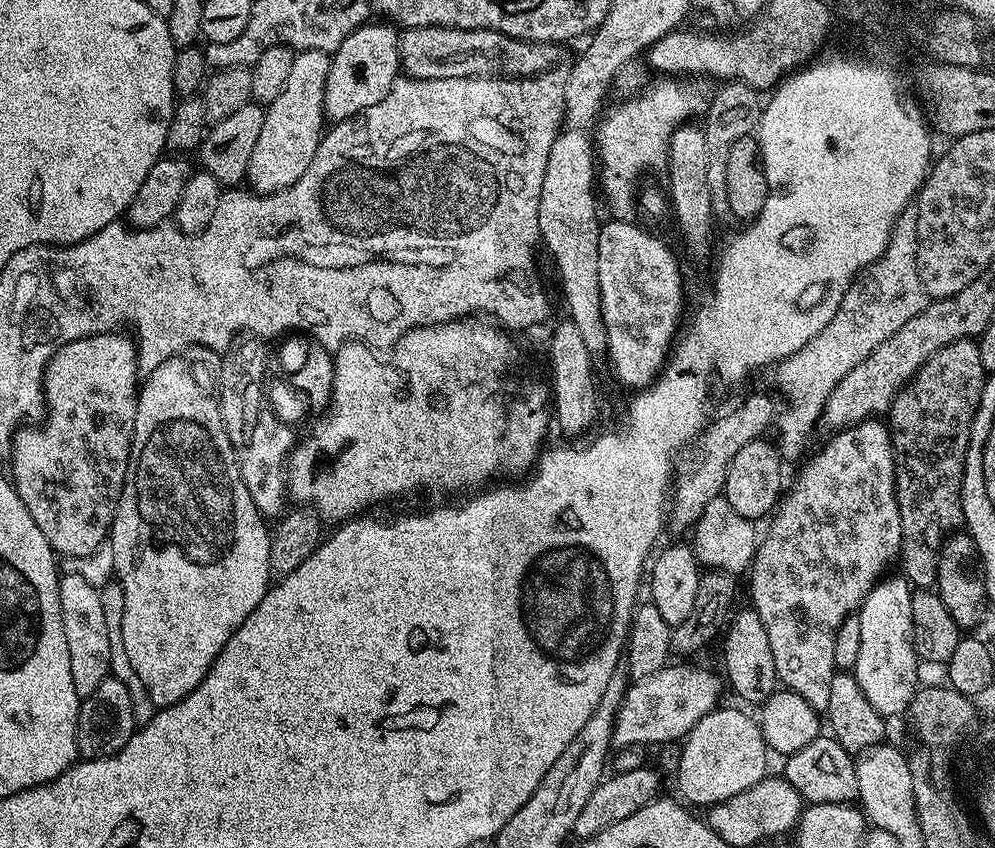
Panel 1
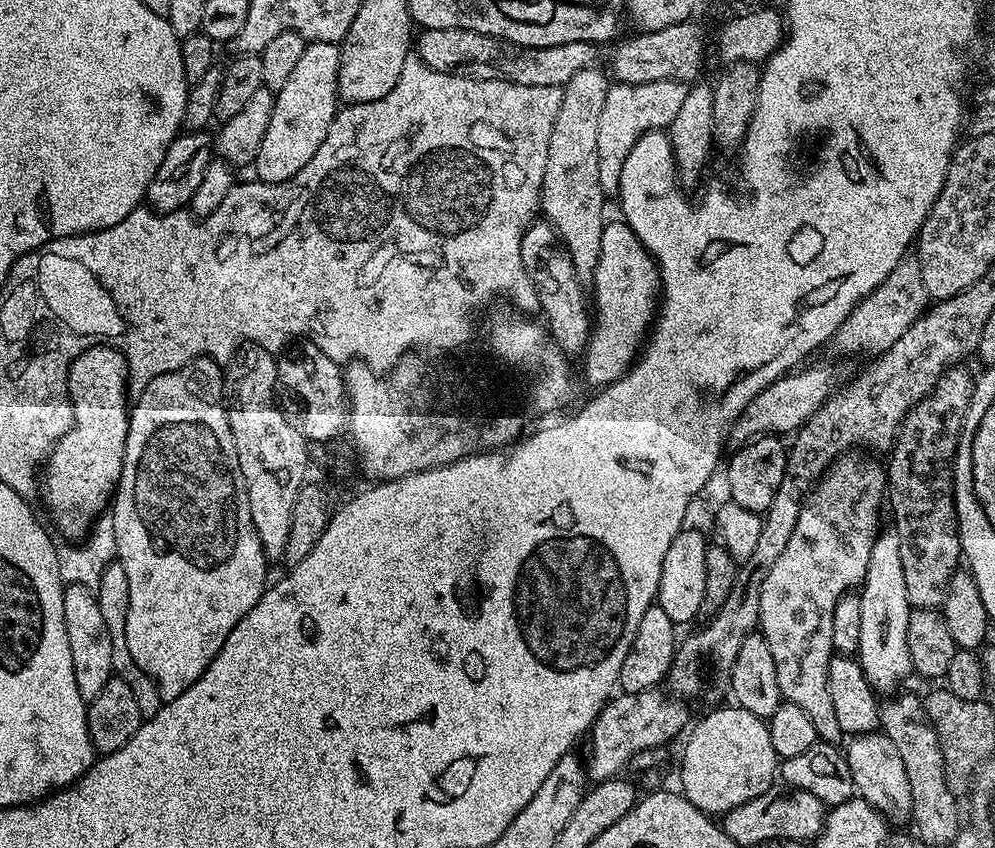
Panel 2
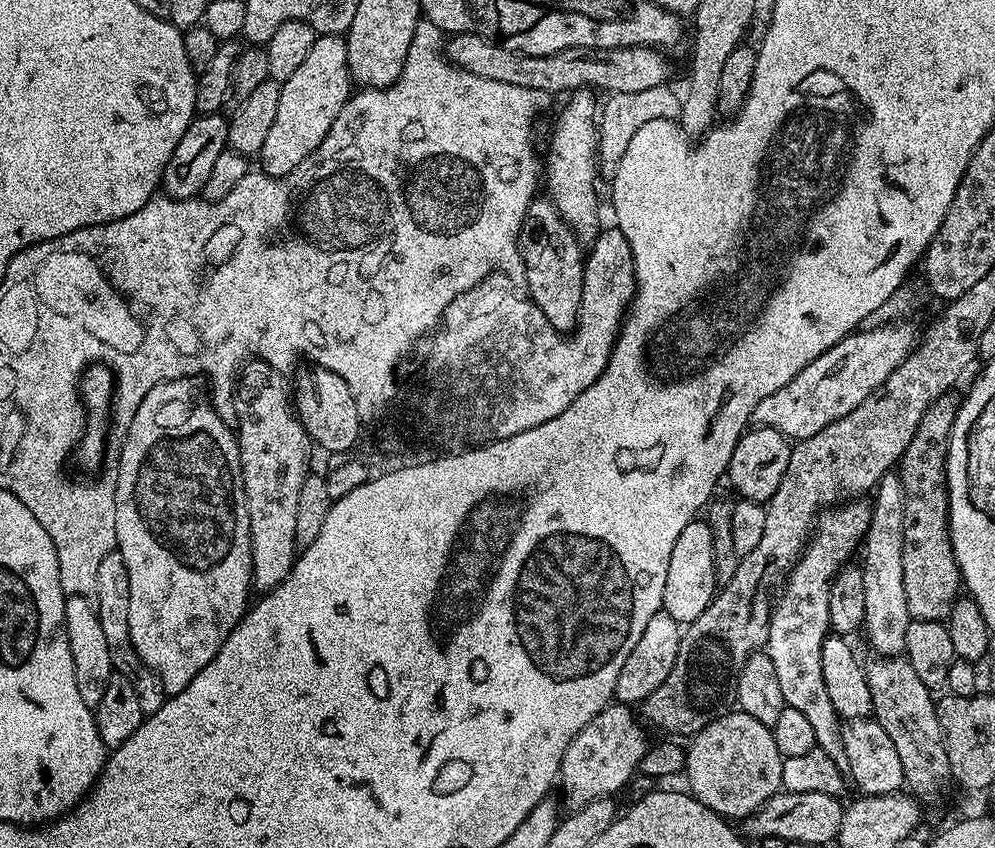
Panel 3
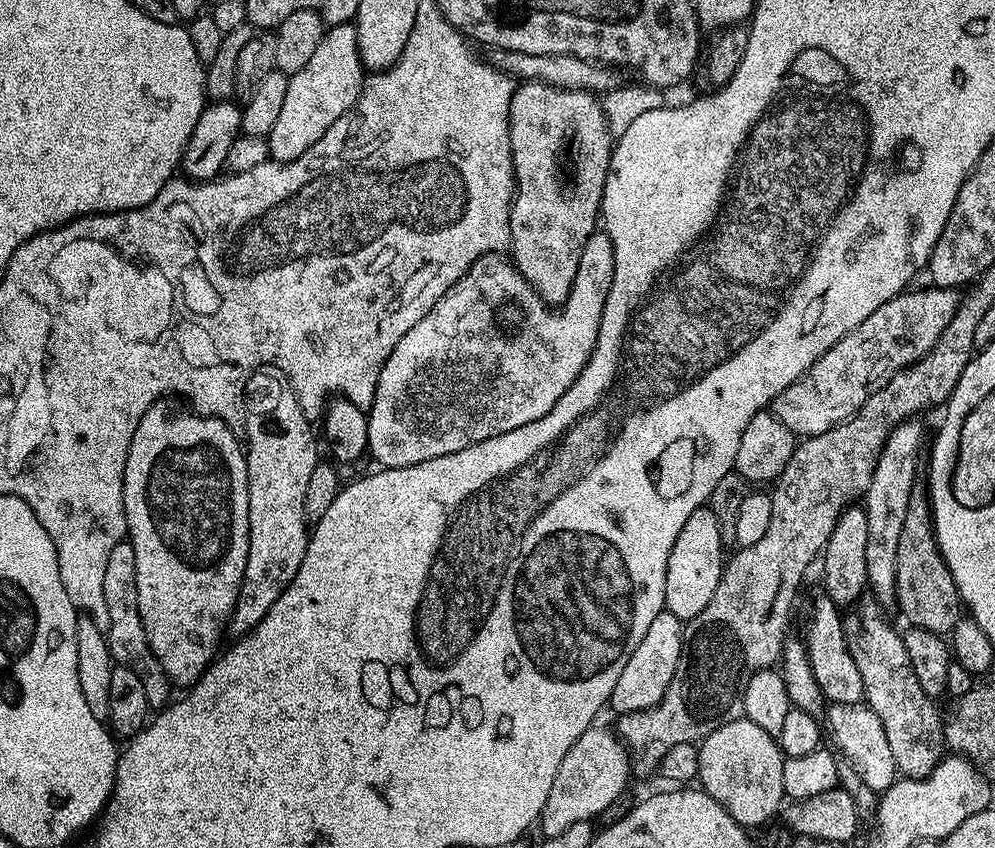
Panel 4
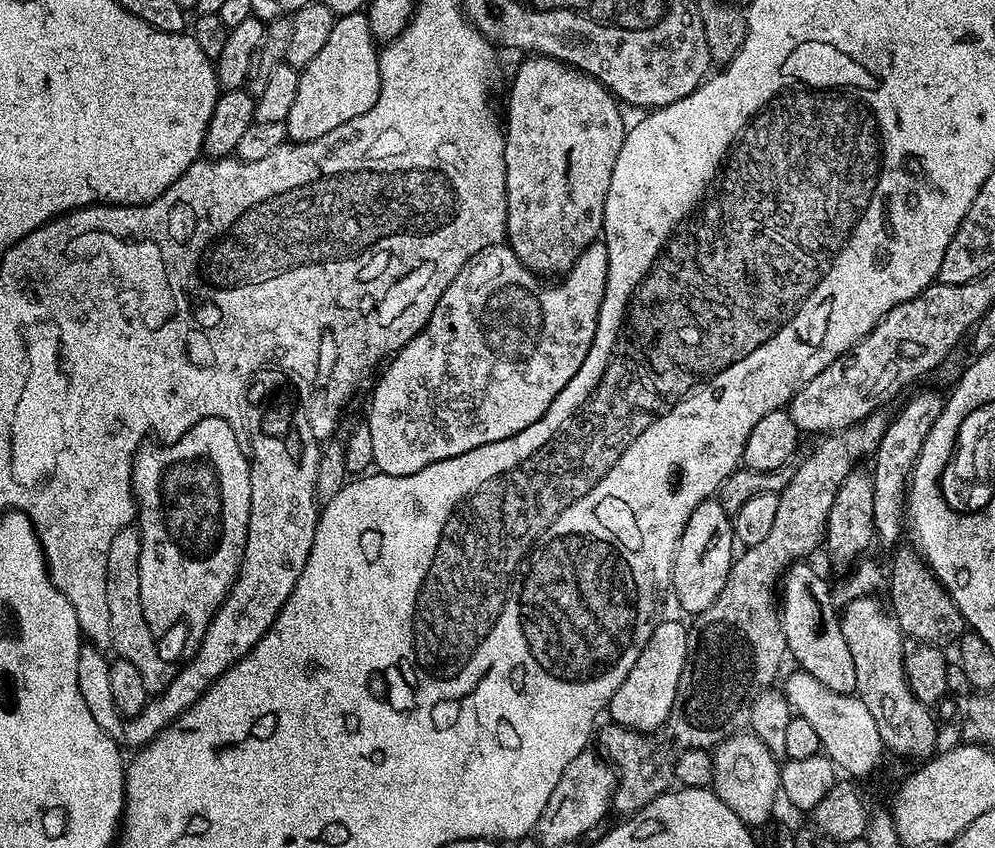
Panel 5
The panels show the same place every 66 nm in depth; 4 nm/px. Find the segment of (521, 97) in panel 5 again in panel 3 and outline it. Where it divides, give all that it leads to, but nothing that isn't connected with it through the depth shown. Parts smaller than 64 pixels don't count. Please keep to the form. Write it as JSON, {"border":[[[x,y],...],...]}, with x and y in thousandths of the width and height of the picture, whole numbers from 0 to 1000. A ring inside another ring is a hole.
{"border":[[[536,235],[527,252],[519,287],[521,311],[527,315],[527,330],[531,334],[529,344],[535,357],[545,366],[553,384],[570,394],[578,387],[579,376],[583,374],[589,297],[579,277],[572,271],[571,263],[559,251],[554,235],[546,235]]]}

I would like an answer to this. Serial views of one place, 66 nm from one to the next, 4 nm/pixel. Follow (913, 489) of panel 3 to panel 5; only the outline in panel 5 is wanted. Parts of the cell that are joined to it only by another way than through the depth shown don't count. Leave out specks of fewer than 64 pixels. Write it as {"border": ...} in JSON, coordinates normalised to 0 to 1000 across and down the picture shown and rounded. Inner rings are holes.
{"border":[[[917,644],[904,646],[899,647],[901,657],[896,660],[896,685],[892,689],[891,702],[894,704],[896,725],[899,726],[906,745],[910,751],[925,755],[928,759],[960,761],[971,744],[969,725],[924,650]]]}

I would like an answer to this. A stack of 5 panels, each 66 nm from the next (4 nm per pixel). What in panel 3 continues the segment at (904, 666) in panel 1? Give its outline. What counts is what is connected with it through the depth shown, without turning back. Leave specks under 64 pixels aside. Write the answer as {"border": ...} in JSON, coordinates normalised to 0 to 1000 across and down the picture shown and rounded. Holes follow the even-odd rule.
{"border":[[[893,554],[885,561],[878,577],[880,586],[874,590],[876,610],[872,617],[872,624],[866,638],[866,652],[868,651],[868,690],[870,691],[870,719],[868,721],[867,744],[872,744],[872,755],[886,774],[903,774],[908,770],[911,757],[911,743],[913,742],[914,725],[911,715],[911,696],[907,692],[907,606],[909,605],[909,579],[904,560]]]}

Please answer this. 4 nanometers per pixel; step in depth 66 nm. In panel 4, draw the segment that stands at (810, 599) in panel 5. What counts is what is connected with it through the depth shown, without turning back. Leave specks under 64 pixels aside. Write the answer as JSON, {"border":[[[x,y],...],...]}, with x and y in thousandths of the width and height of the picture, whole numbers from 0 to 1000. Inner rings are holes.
{"border":[[[824,700],[817,710],[816,718],[812,722],[812,732],[808,736],[806,754],[812,765],[812,779],[818,790],[818,800],[829,827],[837,830],[865,829],[868,825],[866,795],[862,795],[862,785],[858,785],[858,776],[854,776],[845,718],[831,700]]]}

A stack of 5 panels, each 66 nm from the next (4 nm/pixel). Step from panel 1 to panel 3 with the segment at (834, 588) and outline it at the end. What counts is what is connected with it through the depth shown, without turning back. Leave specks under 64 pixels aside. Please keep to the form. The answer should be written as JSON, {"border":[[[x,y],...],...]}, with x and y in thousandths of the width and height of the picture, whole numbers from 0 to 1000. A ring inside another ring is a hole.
{"border":[[[848,592],[824,605],[804,659],[796,666],[796,673],[779,704],[770,761],[774,781],[778,781],[778,795],[782,800],[789,831],[803,837],[812,848],[818,860],[820,881],[834,889],[838,903],[842,903],[849,917],[856,914],[854,894],[846,870],[846,847],[838,837],[838,828],[834,828],[830,804],[826,801],[826,757],[834,749],[832,735],[836,684],[855,662],[852,659],[856,650],[865,645],[876,610],[873,596],[862,593],[866,592]]]}

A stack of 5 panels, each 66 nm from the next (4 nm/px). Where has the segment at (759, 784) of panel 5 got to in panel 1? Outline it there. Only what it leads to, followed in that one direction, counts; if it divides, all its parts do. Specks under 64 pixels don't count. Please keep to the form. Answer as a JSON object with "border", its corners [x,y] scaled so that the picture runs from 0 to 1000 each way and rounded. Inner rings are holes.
{"border":[[[721,834],[714,842],[708,843],[686,874],[685,881],[687,882],[681,899],[679,920],[684,936],[688,940],[685,941],[692,949],[699,948],[706,953],[716,952],[722,946],[738,940],[739,936],[746,935],[747,932],[754,930],[755,927],[771,916],[774,889],[766,870],[763,853],[740,835],[728,834]]]}

